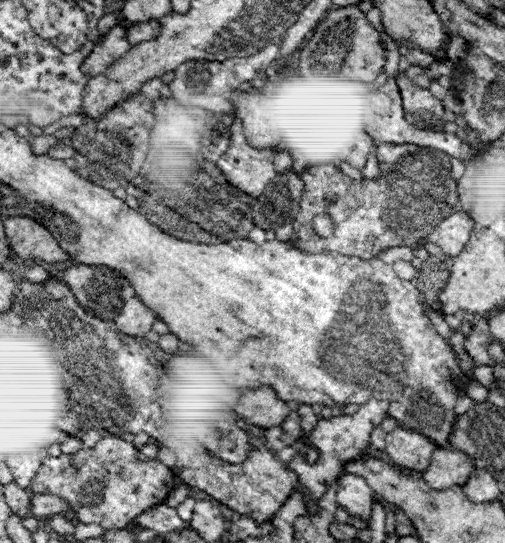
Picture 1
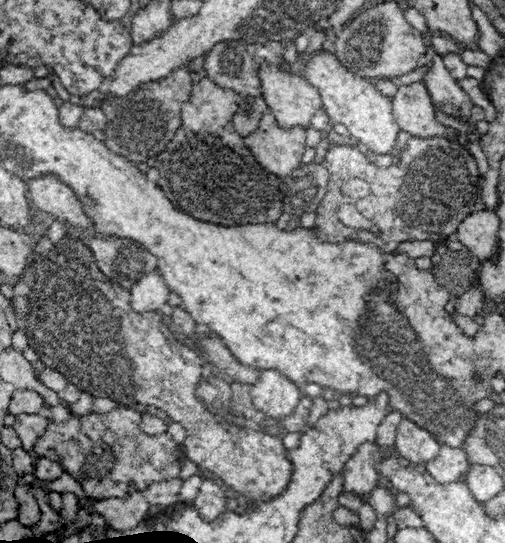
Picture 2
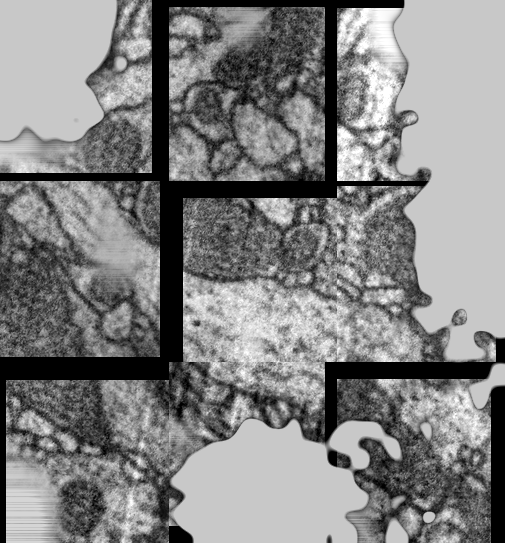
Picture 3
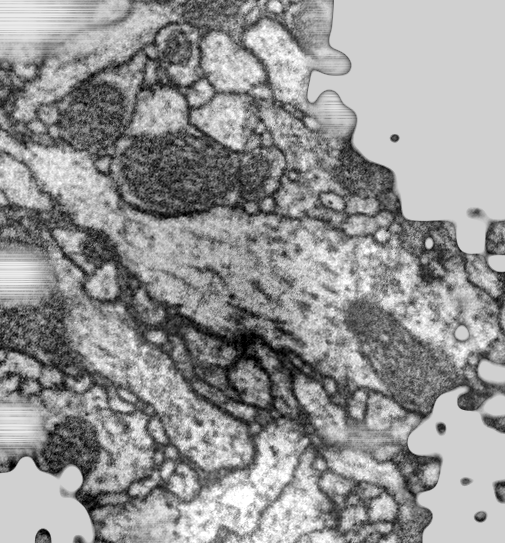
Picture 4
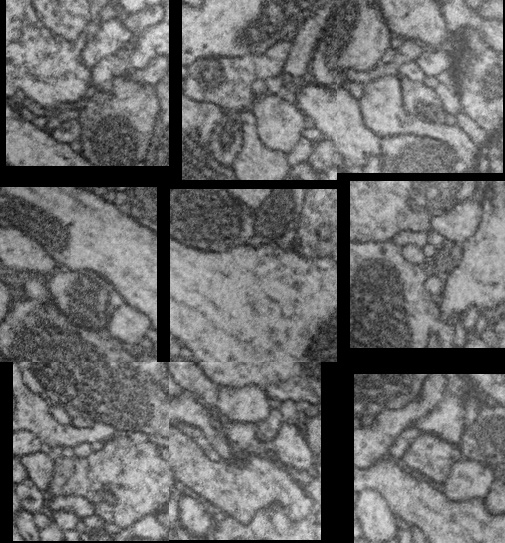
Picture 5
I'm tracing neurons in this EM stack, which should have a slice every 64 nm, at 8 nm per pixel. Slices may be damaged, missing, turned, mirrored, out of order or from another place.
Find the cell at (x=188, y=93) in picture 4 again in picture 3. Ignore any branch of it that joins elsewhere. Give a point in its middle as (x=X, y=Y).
(x=224, y=156)

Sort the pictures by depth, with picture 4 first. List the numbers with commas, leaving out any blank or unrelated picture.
4, 3, 2, 1, 5

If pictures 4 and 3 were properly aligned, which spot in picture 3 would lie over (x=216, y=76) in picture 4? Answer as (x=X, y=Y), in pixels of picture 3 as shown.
(x=243, y=138)

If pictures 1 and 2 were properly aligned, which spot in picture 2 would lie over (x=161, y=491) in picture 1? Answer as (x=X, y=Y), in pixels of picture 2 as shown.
(x=167, y=467)

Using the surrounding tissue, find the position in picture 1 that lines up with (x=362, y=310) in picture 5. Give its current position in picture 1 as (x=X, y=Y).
(x=349, y=325)

